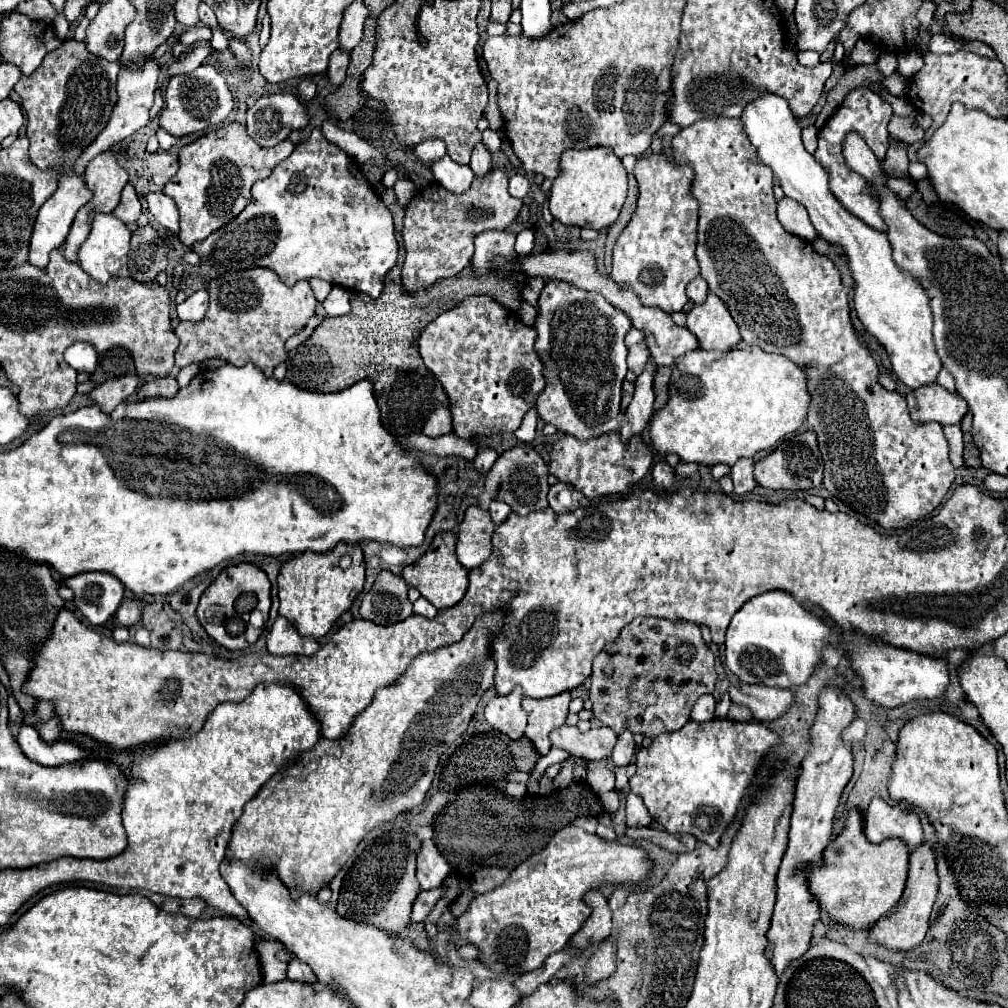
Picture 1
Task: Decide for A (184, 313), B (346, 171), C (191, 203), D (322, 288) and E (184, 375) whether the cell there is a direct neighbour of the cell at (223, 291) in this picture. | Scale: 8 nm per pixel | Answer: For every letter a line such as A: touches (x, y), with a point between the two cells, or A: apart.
A: touches (204, 313)
B: touches (260, 266)
C: apart
D: touches (312, 290)
E: touches (190, 364)

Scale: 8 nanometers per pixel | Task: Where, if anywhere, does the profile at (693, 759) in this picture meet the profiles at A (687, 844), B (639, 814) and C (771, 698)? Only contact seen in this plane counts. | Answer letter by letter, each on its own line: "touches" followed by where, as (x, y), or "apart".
A: touches (682, 832)
B: touches (644, 804)
C: touches (760, 721)

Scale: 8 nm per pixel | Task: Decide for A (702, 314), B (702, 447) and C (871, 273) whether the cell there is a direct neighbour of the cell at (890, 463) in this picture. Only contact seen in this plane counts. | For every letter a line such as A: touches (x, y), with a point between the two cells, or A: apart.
A: touches (728, 312)
B: touches (794, 364)
C: touches (755, 150)

